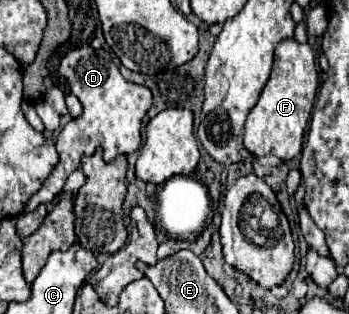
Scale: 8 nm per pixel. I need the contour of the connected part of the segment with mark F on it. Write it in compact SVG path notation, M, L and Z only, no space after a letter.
M286 39L278 45L274 55L274 67L268 83L264 85L256 105L248 113L244 127L244 147L254 157L274 155L282 161L298 157L304 143L304 133L310 121L318 89L318 71L310 45L300 45L294 39Z

